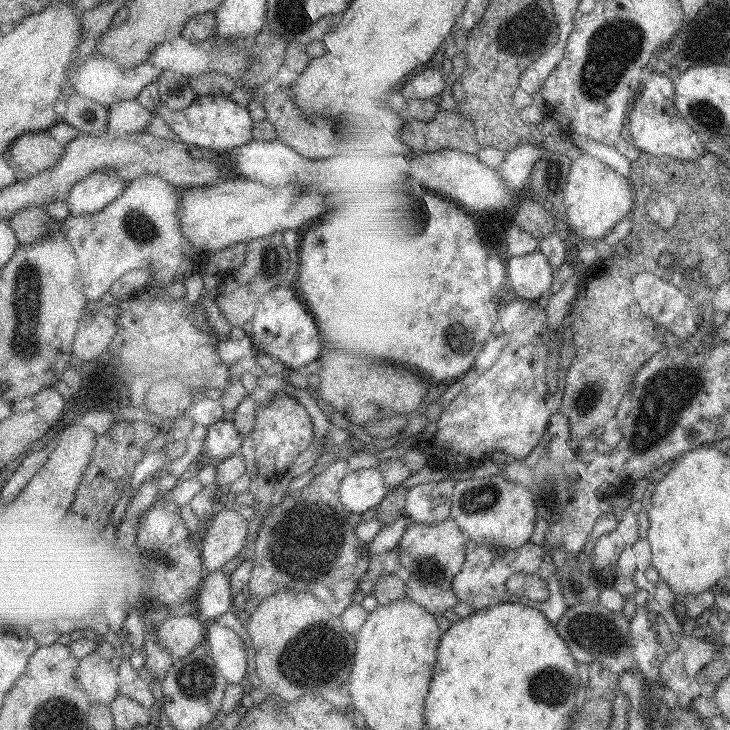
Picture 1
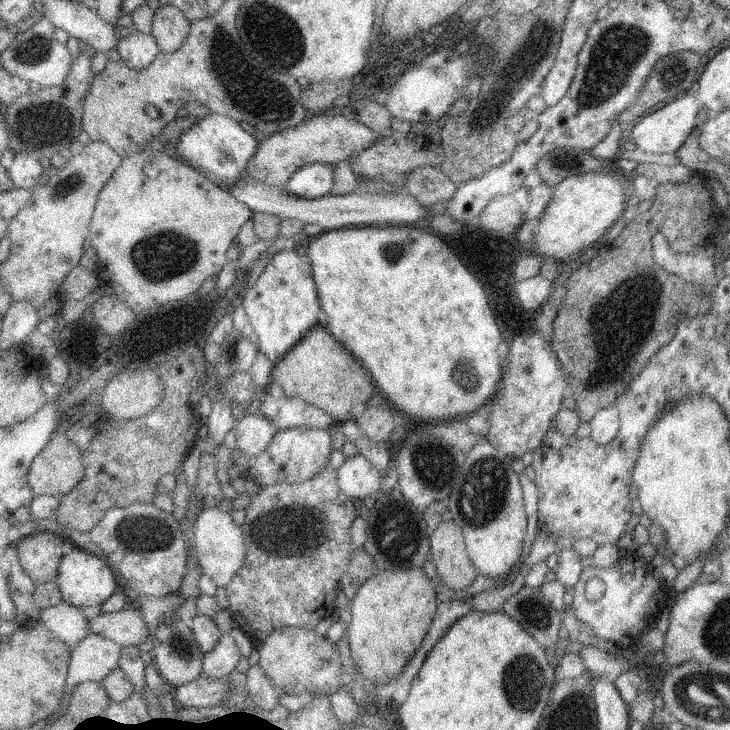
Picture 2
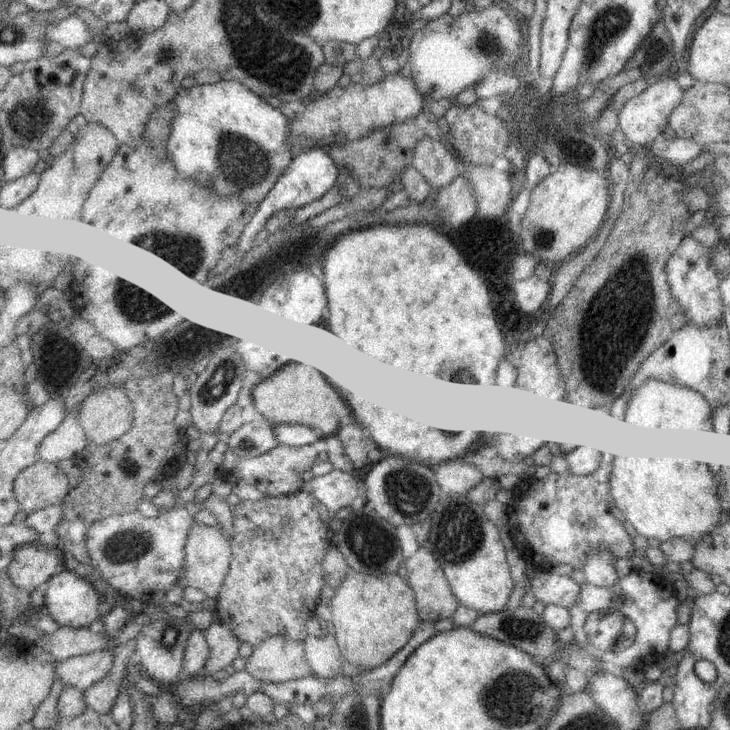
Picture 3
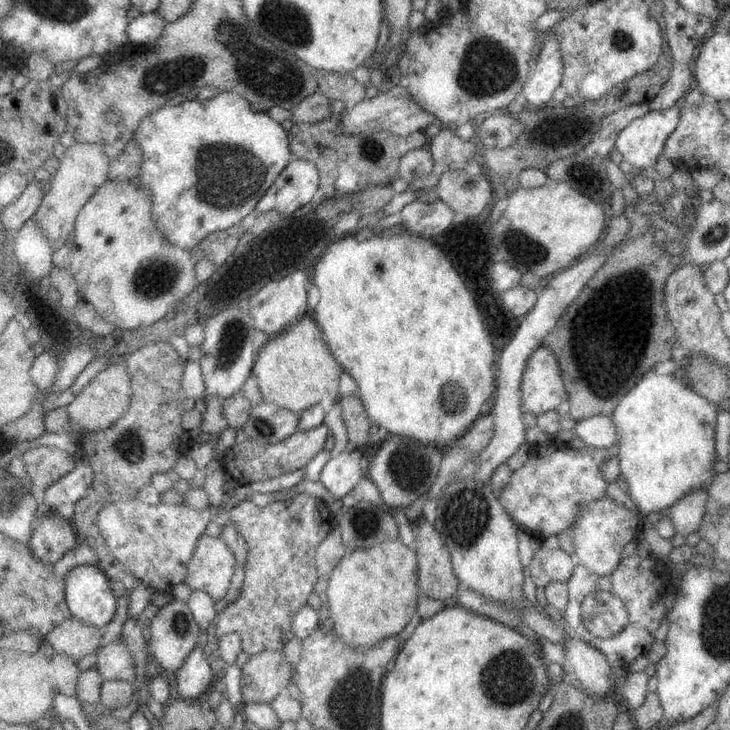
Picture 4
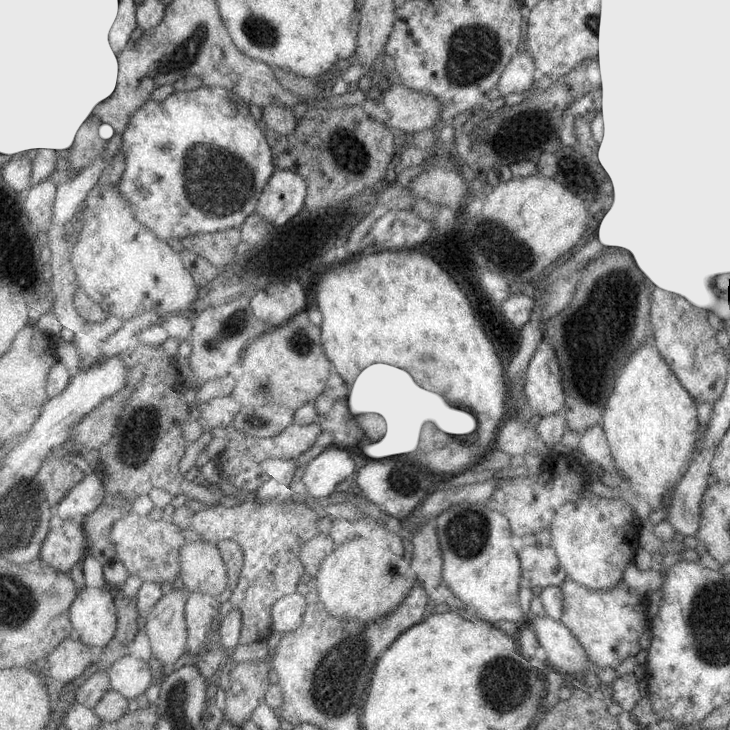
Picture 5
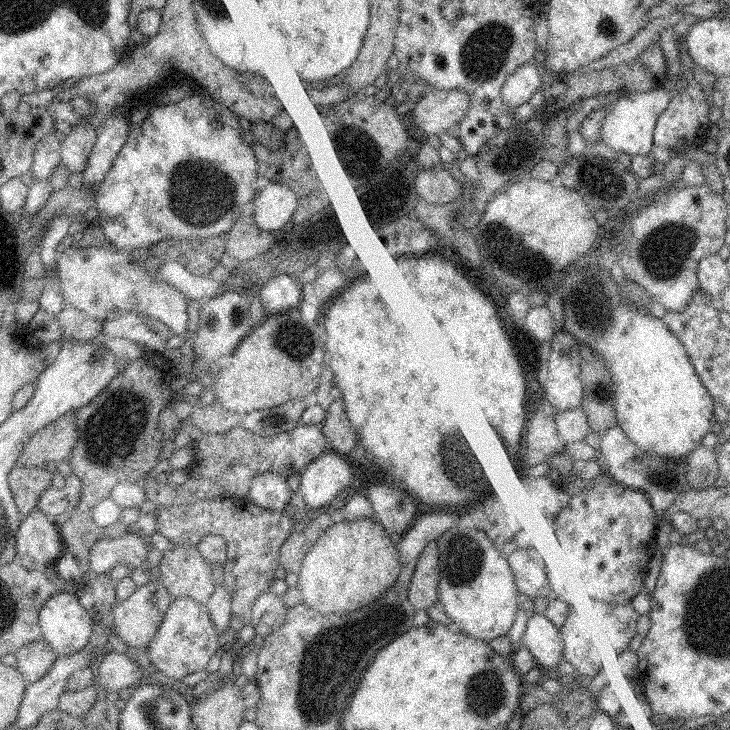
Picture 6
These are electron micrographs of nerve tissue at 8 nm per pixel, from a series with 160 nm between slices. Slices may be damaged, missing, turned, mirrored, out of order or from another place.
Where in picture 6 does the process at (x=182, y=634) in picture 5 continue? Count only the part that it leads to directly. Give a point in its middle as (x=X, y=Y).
(x=138, y=620)

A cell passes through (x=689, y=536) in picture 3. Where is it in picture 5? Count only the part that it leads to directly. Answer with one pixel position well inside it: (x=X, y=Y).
(x=649, y=423)

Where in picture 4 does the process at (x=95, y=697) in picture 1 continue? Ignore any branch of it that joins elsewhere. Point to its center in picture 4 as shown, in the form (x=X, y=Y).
(x=115, y=662)

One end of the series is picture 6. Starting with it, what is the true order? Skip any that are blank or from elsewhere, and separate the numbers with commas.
6, 5, 4, 3, 2, 1

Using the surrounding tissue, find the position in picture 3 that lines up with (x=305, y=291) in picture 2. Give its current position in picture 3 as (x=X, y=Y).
(x=313, y=296)

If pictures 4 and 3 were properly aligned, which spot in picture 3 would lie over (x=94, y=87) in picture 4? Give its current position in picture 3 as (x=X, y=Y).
(x=107, y=66)

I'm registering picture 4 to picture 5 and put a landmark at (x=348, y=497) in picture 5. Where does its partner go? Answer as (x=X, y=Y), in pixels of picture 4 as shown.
(x=358, y=501)

